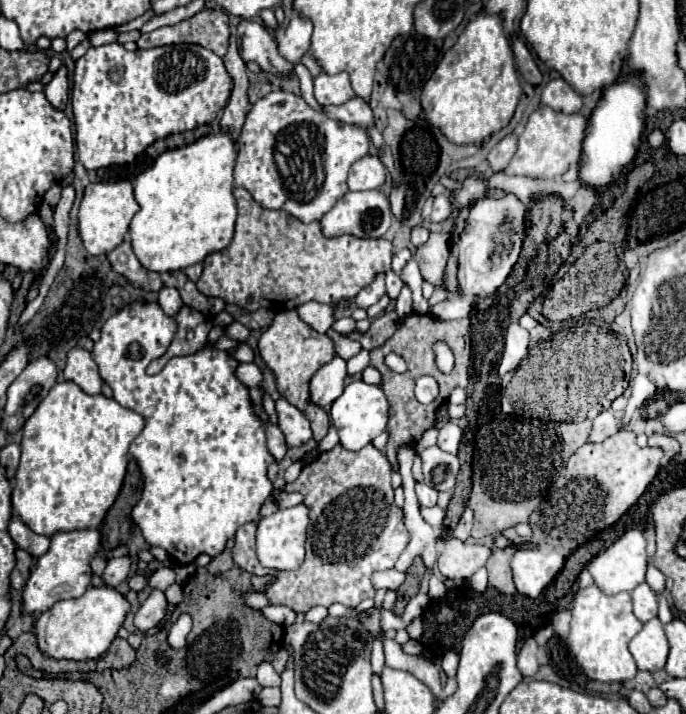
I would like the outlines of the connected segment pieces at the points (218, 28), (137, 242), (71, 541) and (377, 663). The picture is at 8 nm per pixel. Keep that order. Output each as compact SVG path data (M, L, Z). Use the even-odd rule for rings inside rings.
M202 10L176 26L164 26L150 34L142 34L136 42L138 48L156 48L164 44L200 44L218 56L226 54L228 46L228 16L222 10Z
M220 128L218 132L202 136L188 146L162 152L156 158L156 162L134 180L134 196L140 204L140 210L132 218L130 240L134 254L138 256L142 266L154 272L184 270L196 262L202 262L206 254L218 252L232 242L234 220L236 220L232 172L234 172L236 156L238 156L238 142L234 140L228 128Z
M96 528L88 530L72 530L72 532L58 532L52 536L50 550L36 560L34 572L24 586L22 600L26 612L46 612L54 602L66 598L80 598L92 584L92 568L90 558L94 558L102 550L102 534Z
M376 640L374 650L372 650L372 670L374 670L378 676L382 676L382 668L384 668L384 654L382 654L380 642Z

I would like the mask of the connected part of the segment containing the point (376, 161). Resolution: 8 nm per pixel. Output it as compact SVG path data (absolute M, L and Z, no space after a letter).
M366 154L356 160L348 172L348 188L350 190L374 190L380 188L386 180L386 168L380 156Z

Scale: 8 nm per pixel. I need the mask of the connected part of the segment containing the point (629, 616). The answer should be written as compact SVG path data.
M598 586L580 590L572 604L572 622L568 648L588 678L598 682L626 682L638 672L628 650L628 642L642 630L642 622L632 614L632 598L628 592L606 596Z

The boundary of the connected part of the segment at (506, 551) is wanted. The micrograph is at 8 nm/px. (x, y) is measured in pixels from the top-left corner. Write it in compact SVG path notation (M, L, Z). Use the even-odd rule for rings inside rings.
M506 546L502 550L494 550L492 556L486 562L488 570L488 584L500 590L502 594L514 594L514 582L512 582L512 572L510 572L510 558L514 554L514 546Z

